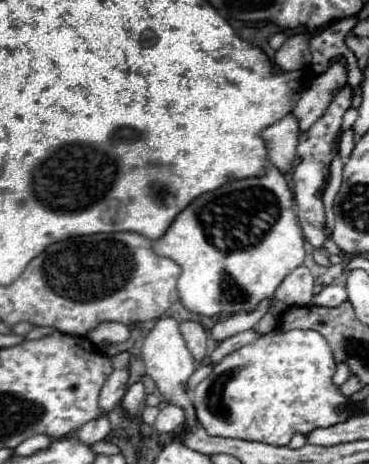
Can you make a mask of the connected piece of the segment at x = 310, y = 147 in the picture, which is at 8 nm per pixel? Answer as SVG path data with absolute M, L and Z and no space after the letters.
M349 84L347 88L339 88L339 92L335 92L335 100L331 100L331 104L327 106L327 112L305 134L299 136L299 144L297 144L299 164L291 172L295 182L295 210L297 210L297 220L301 224L303 236L313 248L321 248L325 240L325 210L323 210L323 198L319 194L323 192L323 186L329 178L331 160L335 156L333 144L341 140L343 114L351 108L351 96L353 96L353 90Z

